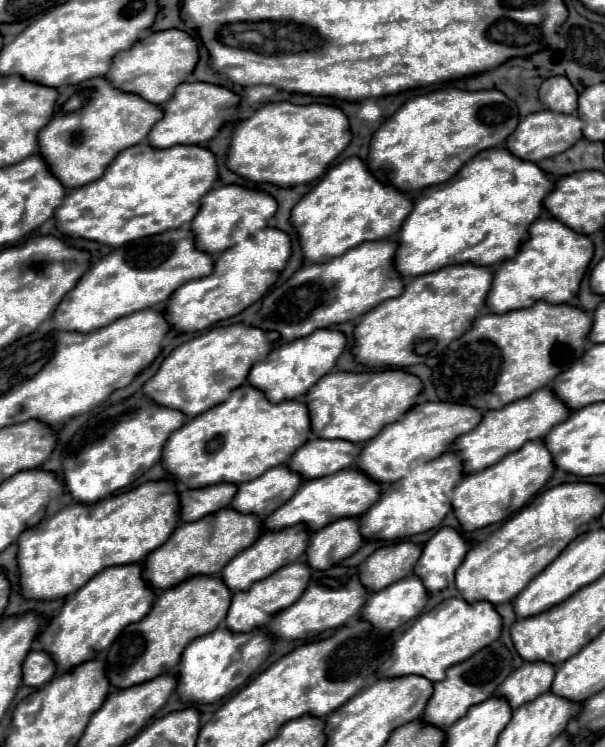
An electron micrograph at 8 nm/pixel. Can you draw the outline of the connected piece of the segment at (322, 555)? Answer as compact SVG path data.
M340 518L310 536L306 562L314 570L328 570L350 558L362 544L360 518Z

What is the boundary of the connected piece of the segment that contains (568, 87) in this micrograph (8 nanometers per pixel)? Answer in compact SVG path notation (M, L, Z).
M566 76L546 78L538 90L540 102L554 112L576 114L578 112L578 92Z

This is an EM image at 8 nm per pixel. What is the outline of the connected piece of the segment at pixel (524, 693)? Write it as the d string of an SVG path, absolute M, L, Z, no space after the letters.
M526 662L516 672L502 682L502 690L498 696L506 698L512 708L518 708L540 694L550 690L550 682L554 682L556 668L550 662Z

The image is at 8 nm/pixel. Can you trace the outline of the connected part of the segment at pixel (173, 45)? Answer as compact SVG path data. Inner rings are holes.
M162 30L162 32L148 32L142 40L138 40L132 50L118 54L118 58L112 62L108 78L112 84L124 92L134 92L148 102L164 104L174 96L174 90L178 84L186 82L196 64L200 60L198 52L198 40L192 38L184 30Z

